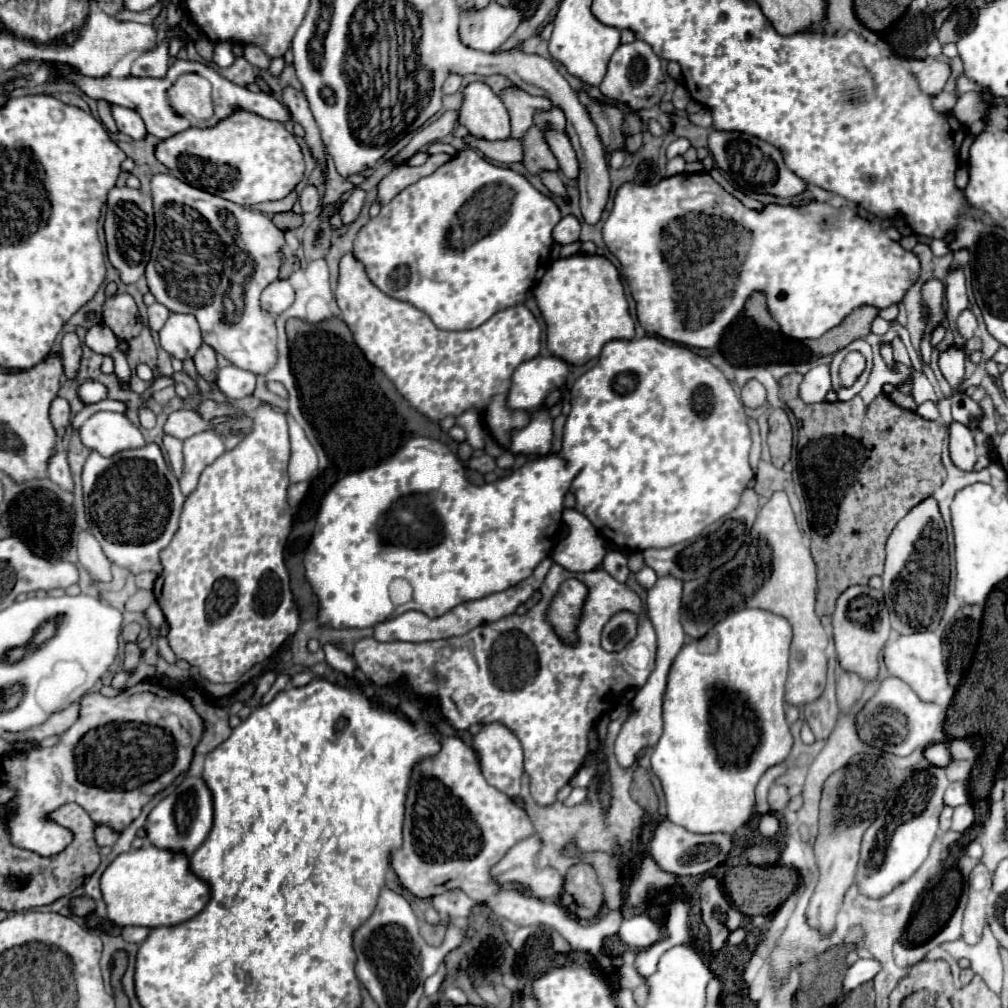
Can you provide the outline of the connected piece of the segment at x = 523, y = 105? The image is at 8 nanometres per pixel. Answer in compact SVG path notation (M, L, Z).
M507 89L501 95L509 117L511 117L511 137L521 139L531 127L531 119L537 111L551 111L551 101L547 97L533 97L519 89Z

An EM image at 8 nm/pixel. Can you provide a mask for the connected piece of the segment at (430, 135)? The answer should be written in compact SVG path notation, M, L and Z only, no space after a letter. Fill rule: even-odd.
M445 111L437 121L433 121L431 125L423 127L423 129L419 129L419 131L415 133L415 137L411 139L411 143L397 155L397 159L405 161L405 159L409 159L411 155L415 155L421 147L425 147L425 145L429 145L429 143L433 143L433 141L443 139L445 135L449 135L449 133L453 131L457 119L459 119L459 111Z

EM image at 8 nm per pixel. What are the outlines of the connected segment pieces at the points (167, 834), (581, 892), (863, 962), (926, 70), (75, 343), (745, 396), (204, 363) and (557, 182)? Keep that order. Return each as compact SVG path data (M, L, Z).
M187 775L177 789L163 797L155 809L147 817L147 839L151 845L157 849L167 849L177 855L193 855L195 849L205 841L213 825L213 801L211 801L211 791L207 789L205 781L201 777Z
M577 863L567 871L561 893L561 905L577 917L583 917L583 909L587 909L585 917L595 917L601 911L603 893L591 865Z
M859 959L853 967L849 967L843 979L843 993L853 991L855 987L871 981L881 971L881 963L875 959Z
M935 59L933 63L921 67L921 69L915 73L915 77L917 77L917 81L919 81L919 87L921 87L921 91L923 91L925 95L937 95L937 93L941 93L941 89L943 89L943 85L947 83L949 75L951 75L949 65L947 65L947 63L941 63L941 61L937 61L937 59Z
M67 333L61 341L61 355L63 355L63 367L65 367L65 377L75 379L79 373L79 363L83 357L81 341L75 333Z
M749 379L745 385L743 385L743 389L741 389L741 399L743 399L743 403L747 405L747 407L761 407L763 403L765 403L765 387L759 383L759 381L755 381L755 379Z
M201 345L201 349L195 353L193 361L195 361L199 377L205 379L207 383L213 383L213 377L219 371L217 369L217 355L215 355L215 351L209 345Z
M557 171L541 173L541 181L545 183L545 187L547 187L553 195L559 195L563 201L569 201L569 195L567 195L565 183L563 183L563 179L559 177L559 173L557 173Z

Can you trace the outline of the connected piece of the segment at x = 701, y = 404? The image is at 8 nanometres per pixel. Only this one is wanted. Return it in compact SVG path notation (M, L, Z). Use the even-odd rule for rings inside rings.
M645 335L643 339L631 339L631 341L613 339L603 347L597 365L591 367L587 373L583 373L571 387L571 413L567 417L565 431L563 431L561 457L565 457L571 465L581 467L581 471L575 475L571 485L571 491L575 493L575 499L577 499L575 509L583 513L585 517L589 517L589 521L593 521L593 525L605 535L605 539L613 541L619 547L643 551L649 547L677 545L685 539L697 537L707 525L731 513L739 505L739 497L743 489L753 479L753 469L749 465L749 449L751 449L751 435L747 427L745 405L737 397L733 385L715 365L711 365L705 357L697 355L685 345L669 343L655 335Z

